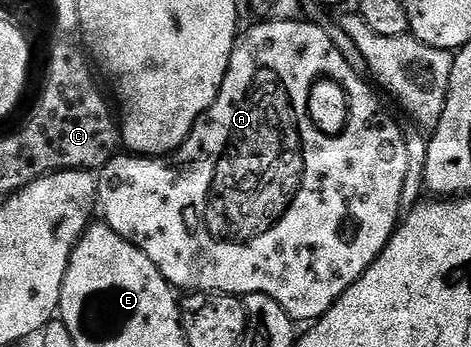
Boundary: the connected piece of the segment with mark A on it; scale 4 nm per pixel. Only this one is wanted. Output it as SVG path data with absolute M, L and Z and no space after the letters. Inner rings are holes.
M265 19L261 25L252 25L236 38L228 70L222 79L222 87L218 91L216 101L204 116L196 120L192 133L180 144L176 152L162 157L117 155L99 170L98 209L101 214L104 212L103 224L118 231L122 239L141 249L150 259L150 263L154 263L154 267L162 271L169 285L177 290L233 295L245 293L270 295L278 299L280 306L292 316L293 321L315 323L319 317L326 315L326 311L334 307L336 300L375 263L380 252L387 247L392 232L402 220L402 187L406 187L406 167L410 163L410 155L406 155L406 133L405 130L400 130L399 123L384 110L379 96L381 97L381 94L369 84L365 74L358 74L346 63L338 47L334 47L330 35L326 35L326 31L314 22L307 19L294 21ZM321 79L338 83L342 91L346 91L348 122L337 137L318 131L318 127L308 114L310 91Z

